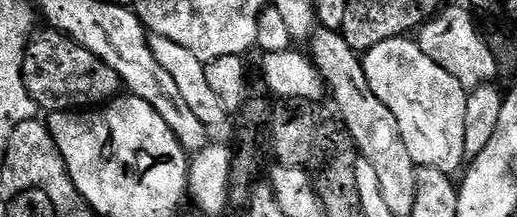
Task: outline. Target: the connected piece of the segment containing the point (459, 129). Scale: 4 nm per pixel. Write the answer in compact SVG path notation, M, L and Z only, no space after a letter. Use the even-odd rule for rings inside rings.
M410 37L390 38L362 55L365 68L365 80L369 80L369 88L393 112L399 125L401 140L405 140L405 148L409 148L409 156L416 167L428 166L441 172L454 175L459 165L465 162L465 104L468 91L441 64L429 60L425 52L421 52L418 41Z

